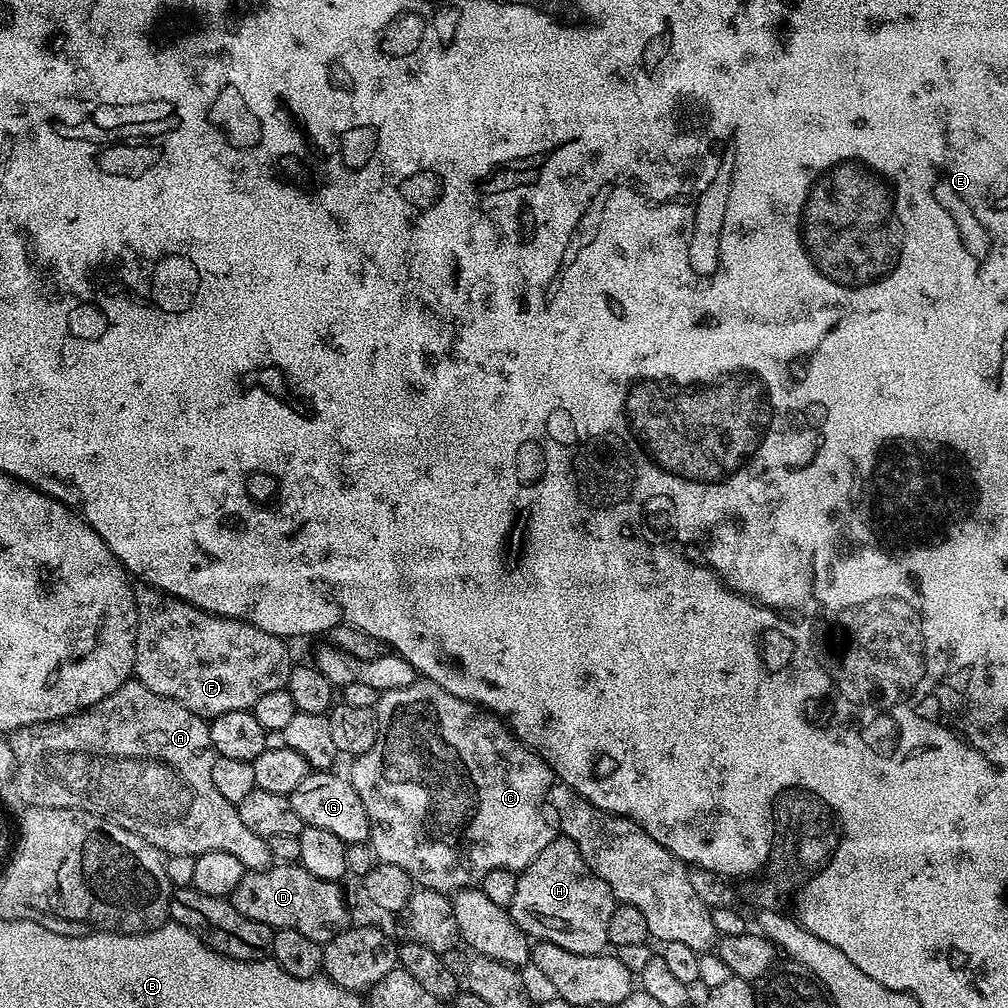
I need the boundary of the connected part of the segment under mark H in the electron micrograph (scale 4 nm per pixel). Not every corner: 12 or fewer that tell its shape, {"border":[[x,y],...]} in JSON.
{"border":[[557,835],[518,872],[512,920],[574,954],[609,947],[618,901]]}

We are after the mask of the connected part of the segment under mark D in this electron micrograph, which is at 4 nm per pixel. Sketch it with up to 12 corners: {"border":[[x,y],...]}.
{"border":[[299,863],[245,871],[246,918],[323,946],[350,927],[337,881]]}

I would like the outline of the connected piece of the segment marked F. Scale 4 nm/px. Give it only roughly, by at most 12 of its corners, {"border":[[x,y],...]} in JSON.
{"border":[[136,588],[142,686],[211,718],[288,687],[281,637]]}

